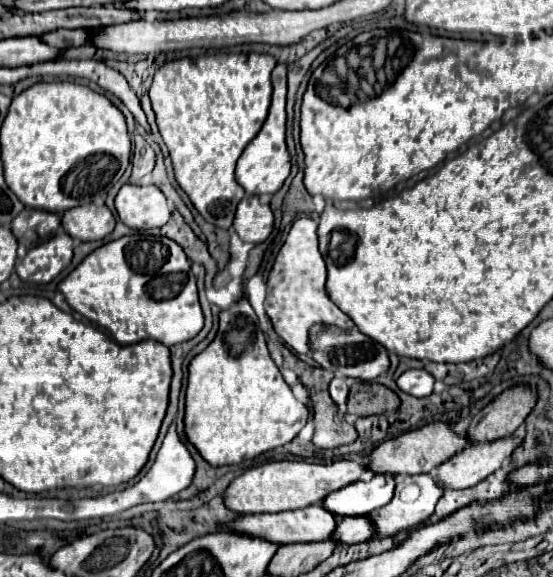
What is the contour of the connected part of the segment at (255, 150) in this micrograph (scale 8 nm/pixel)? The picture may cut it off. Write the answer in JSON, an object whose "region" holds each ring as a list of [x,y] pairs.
{"region":[[[277,65],[273,69],[273,101],[269,107],[269,117],[263,123],[257,137],[249,143],[249,147],[241,153],[237,161],[237,181],[249,195],[263,195],[263,193],[277,193],[291,171],[291,157],[285,145],[285,97],[287,97],[287,67]]]}

